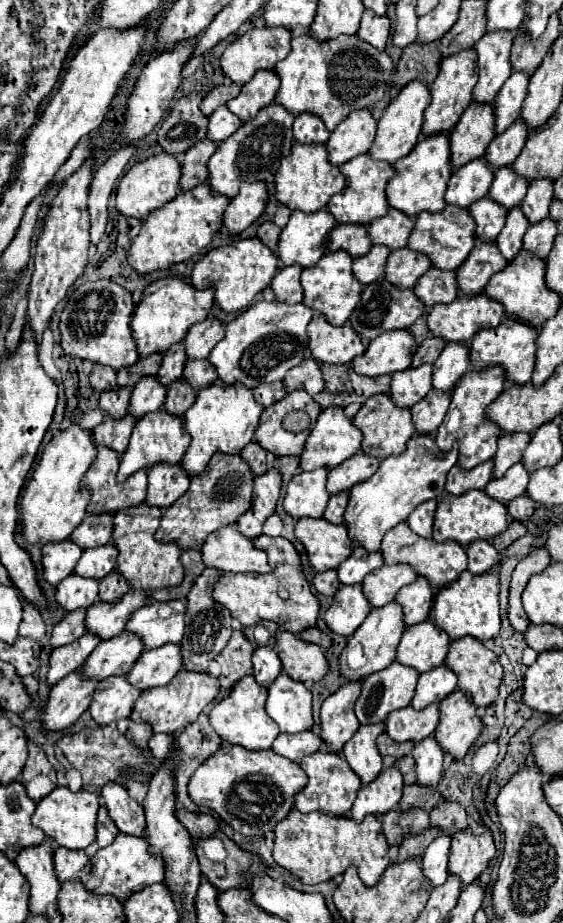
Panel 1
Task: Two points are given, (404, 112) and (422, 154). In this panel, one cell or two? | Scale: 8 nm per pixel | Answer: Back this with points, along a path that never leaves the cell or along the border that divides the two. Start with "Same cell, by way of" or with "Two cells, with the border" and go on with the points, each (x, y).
Two cells, with the border (394, 164), (397, 161), (399, 161), (399, 159), (403, 159), (403, 157), (406, 157), (415, 148), (415, 145), (420, 141), (420, 138), (422, 137)

